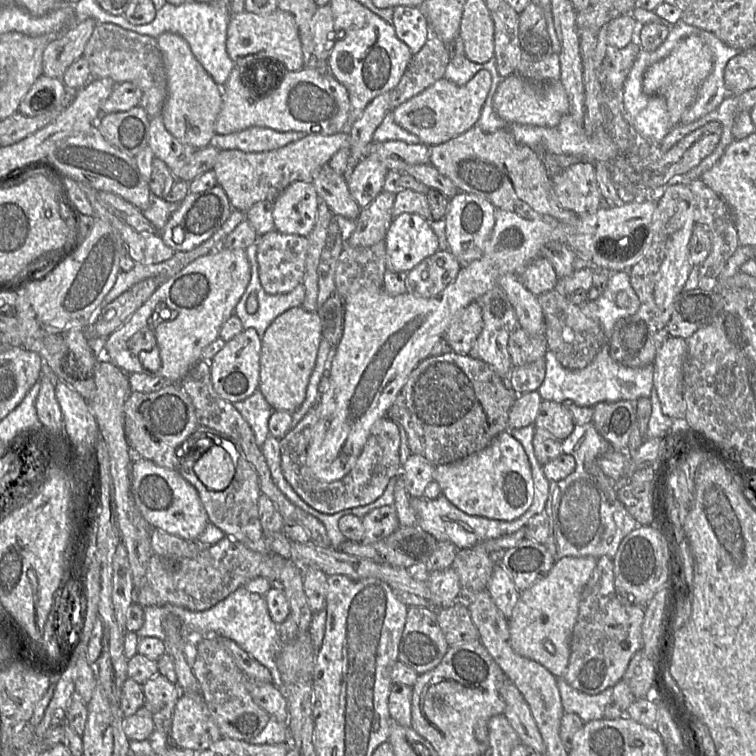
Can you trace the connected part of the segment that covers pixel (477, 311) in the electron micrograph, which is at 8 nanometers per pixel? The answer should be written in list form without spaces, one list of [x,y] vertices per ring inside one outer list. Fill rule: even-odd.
[[[472,302],[456,315],[443,338],[446,339],[454,352],[471,354],[482,328],[482,309],[477,302]]]

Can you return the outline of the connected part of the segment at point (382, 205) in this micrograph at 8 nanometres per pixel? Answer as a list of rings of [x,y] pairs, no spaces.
[[[382,190],[363,208],[356,219],[356,228],[347,240],[351,247],[369,247],[385,241],[387,230],[393,220],[392,210],[395,193]]]

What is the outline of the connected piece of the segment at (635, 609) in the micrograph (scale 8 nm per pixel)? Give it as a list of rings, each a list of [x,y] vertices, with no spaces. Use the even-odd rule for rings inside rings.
[[[598,558],[581,593],[569,662],[562,677],[569,686],[588,695],[597,695],[607,688],[613,688],[623,678],[633,655],[643,647],[645,607],[626,604],[618,598],[614,588],[613,568],[611,558]]]

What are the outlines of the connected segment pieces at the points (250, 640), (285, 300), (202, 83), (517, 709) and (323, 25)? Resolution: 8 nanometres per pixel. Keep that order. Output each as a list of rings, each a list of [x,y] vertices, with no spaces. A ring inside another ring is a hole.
[[[242,586],[208,610],[191,611],[183,607],[166,604],[164,606],[143,607],[143,612],[144,624],[136,631],[139,638],[150,636],[164,640],[163,621],[168,615],[175,615],[184,625],[185,639],[188,633],[191,637],[220,635],[233,640],[251,657],[266,667],[272,676],[272,682],[282,689],[282,680],[276,664],[276,657],[280,648],[278,625],[271,619],[263,596],[251,593]]]
[[[257,242],[247,247],[245,251],[251,266],[251,279],[233,313],[239,317],[244,329],[254,328],[262,337],[277,316],[292,307],[302,306],[305,298],[305,286],[300,283],[287,293],[274,295],[267,293],[259,279]],[[251,293],[256,293],[258,301],[258,308],[254,313],[248,313],[246,309],[246,301]]]
[[[164,32],[157,39],[167,74],[168,94],[161,112],[164,126],[181,142],[195,149],[204,148],[215,134],[215,122],[223,103],[222,88],[196,59],[182,36]]]
[[[508,678],[497,682],[497,690],[505,703],[503,715],[517,733],[520,742],[543,755],[545,745],[542,736],[529,705],[519,690]]]
[[[318,6],[310,21],[314,51],[319,60],[327,61],[336,39],[343,38],[345,31],[334,33],[334,18],[330,6]]]

